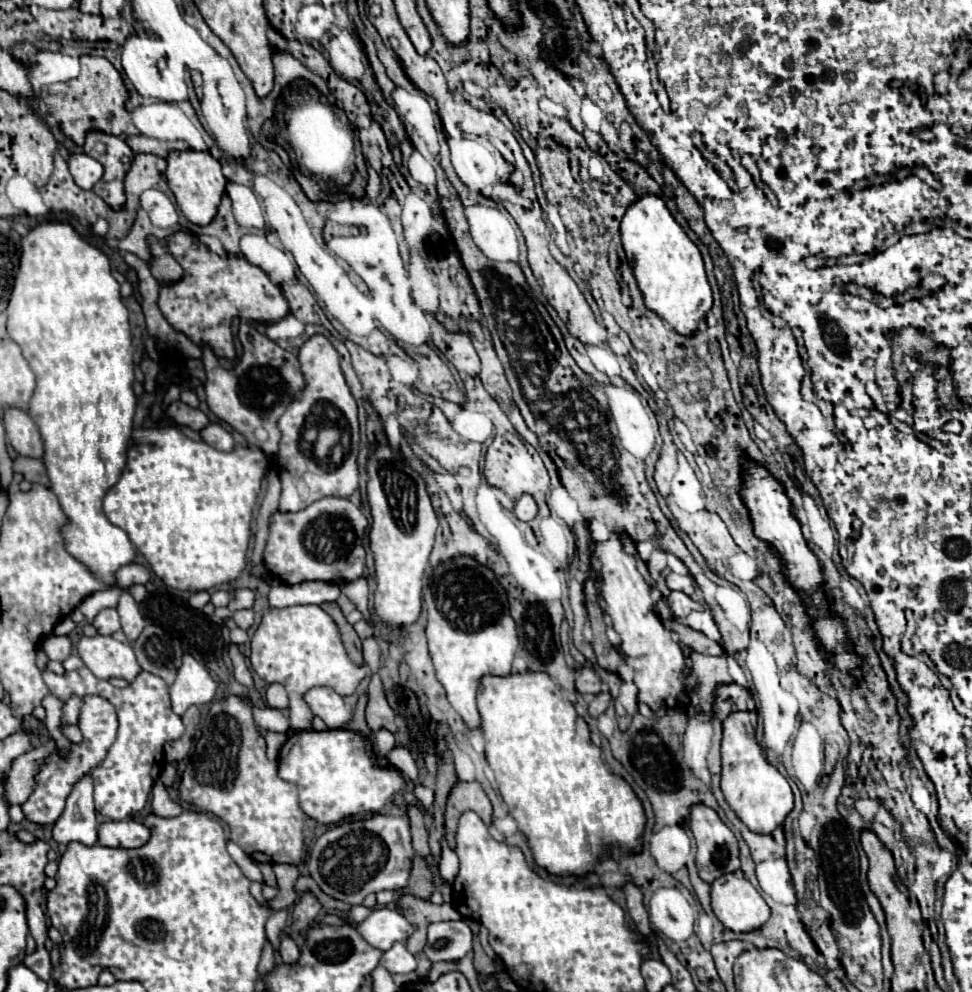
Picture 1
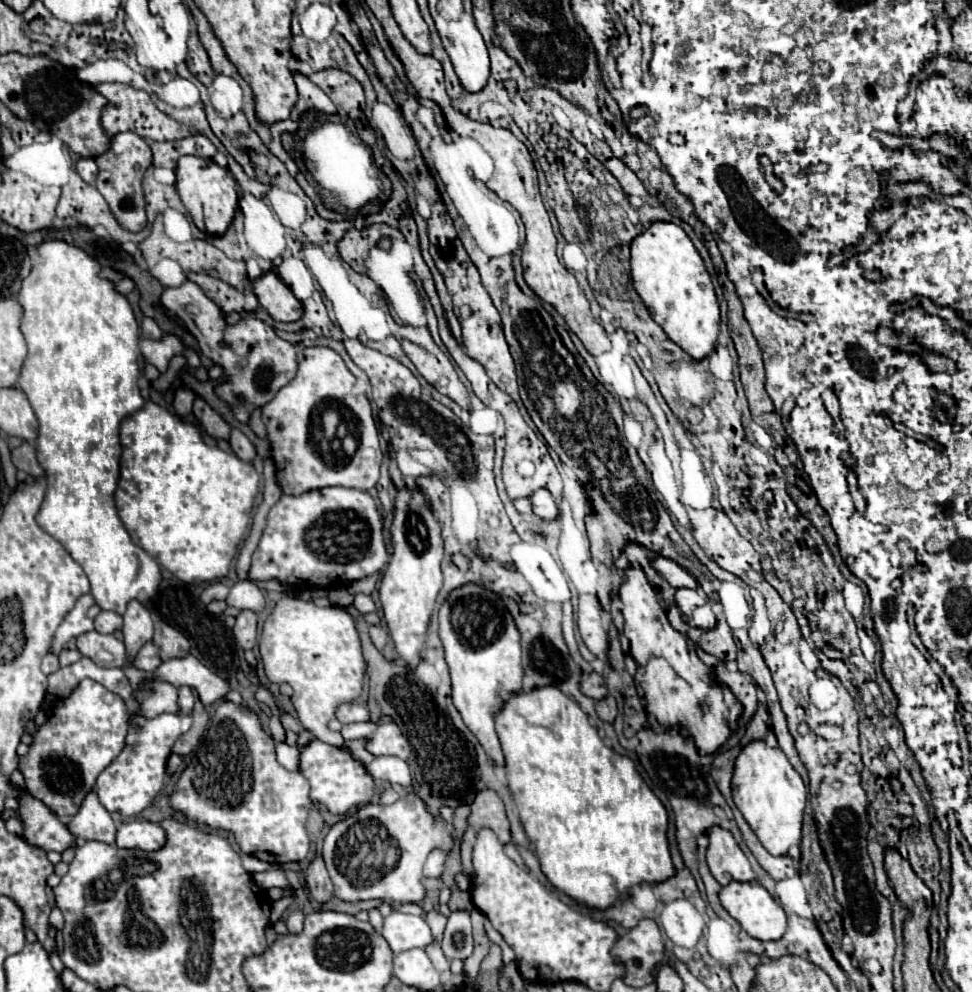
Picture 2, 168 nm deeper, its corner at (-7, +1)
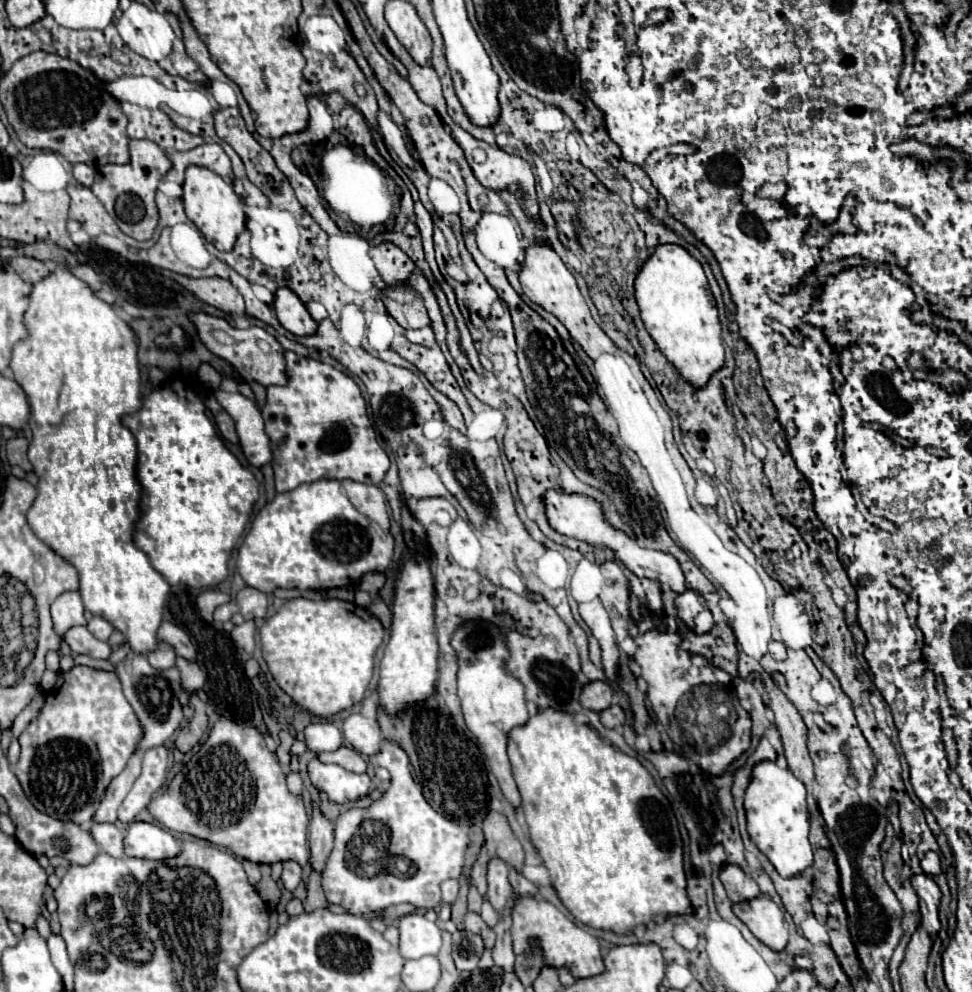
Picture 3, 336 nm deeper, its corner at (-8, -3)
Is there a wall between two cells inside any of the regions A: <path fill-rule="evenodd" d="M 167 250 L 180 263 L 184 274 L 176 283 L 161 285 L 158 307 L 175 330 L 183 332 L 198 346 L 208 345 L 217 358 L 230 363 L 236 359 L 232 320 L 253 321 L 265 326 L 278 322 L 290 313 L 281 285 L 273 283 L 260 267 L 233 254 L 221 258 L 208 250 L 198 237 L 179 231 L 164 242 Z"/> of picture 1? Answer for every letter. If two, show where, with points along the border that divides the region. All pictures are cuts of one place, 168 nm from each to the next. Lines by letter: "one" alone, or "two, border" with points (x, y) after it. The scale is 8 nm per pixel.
A: one

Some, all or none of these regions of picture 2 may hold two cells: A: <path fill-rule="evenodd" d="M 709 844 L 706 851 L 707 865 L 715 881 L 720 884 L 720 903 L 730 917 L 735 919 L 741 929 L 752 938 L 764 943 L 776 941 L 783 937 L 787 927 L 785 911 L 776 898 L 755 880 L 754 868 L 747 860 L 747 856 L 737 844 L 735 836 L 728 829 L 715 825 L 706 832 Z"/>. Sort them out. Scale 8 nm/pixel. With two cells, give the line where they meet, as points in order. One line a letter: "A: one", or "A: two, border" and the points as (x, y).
A: two, border (754, 880), (730, 880), (721, 887)

